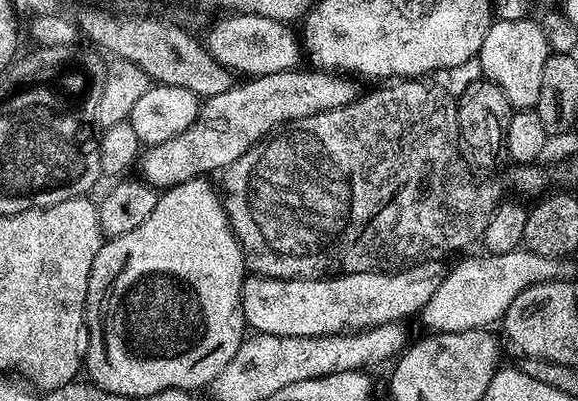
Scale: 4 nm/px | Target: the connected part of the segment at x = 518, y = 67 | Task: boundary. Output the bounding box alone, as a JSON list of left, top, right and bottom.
[477,17,551,111]

